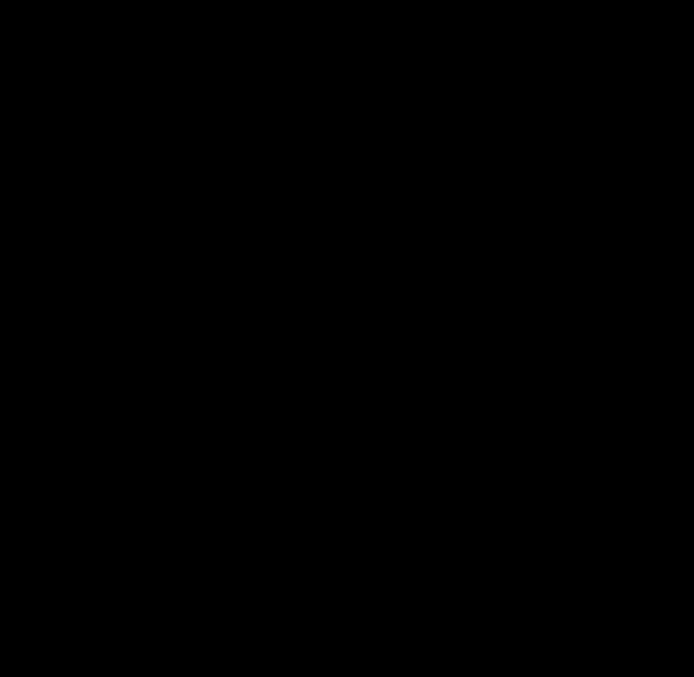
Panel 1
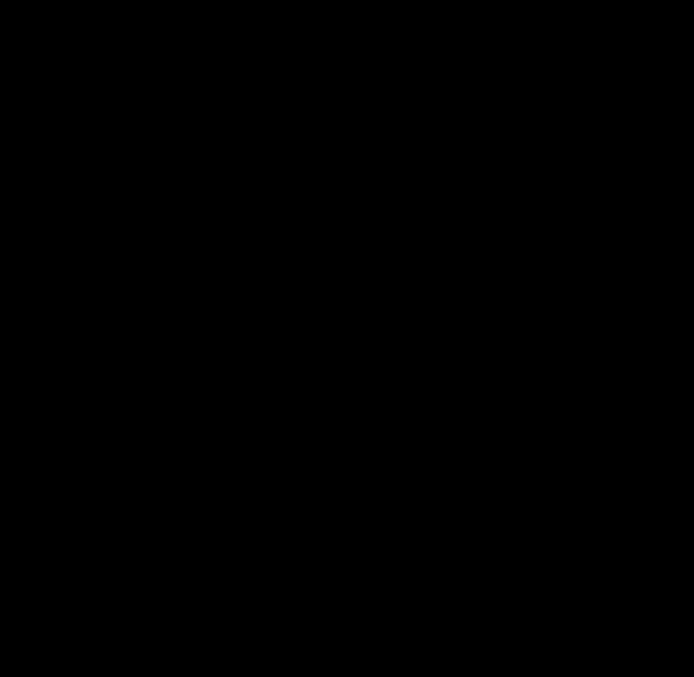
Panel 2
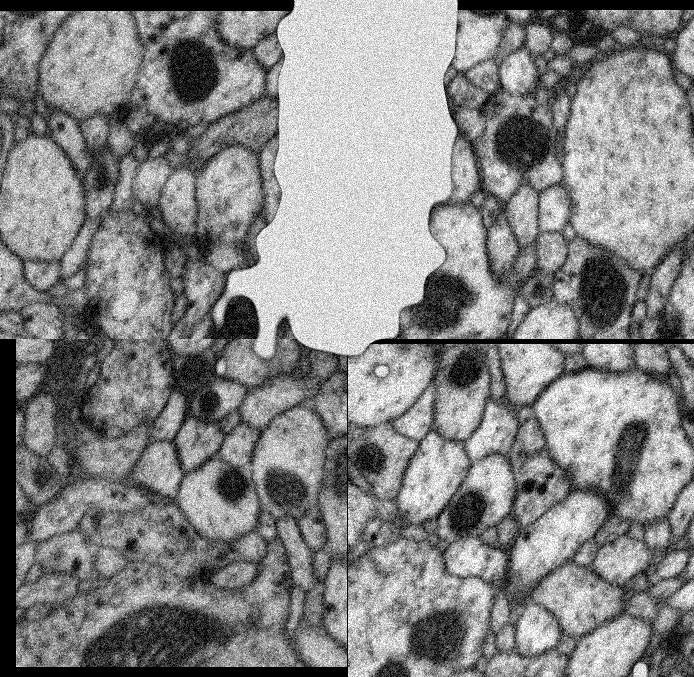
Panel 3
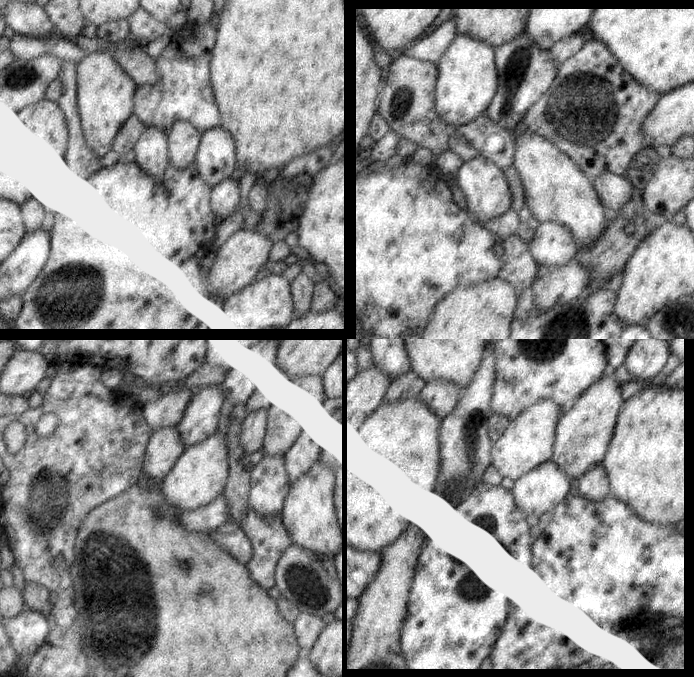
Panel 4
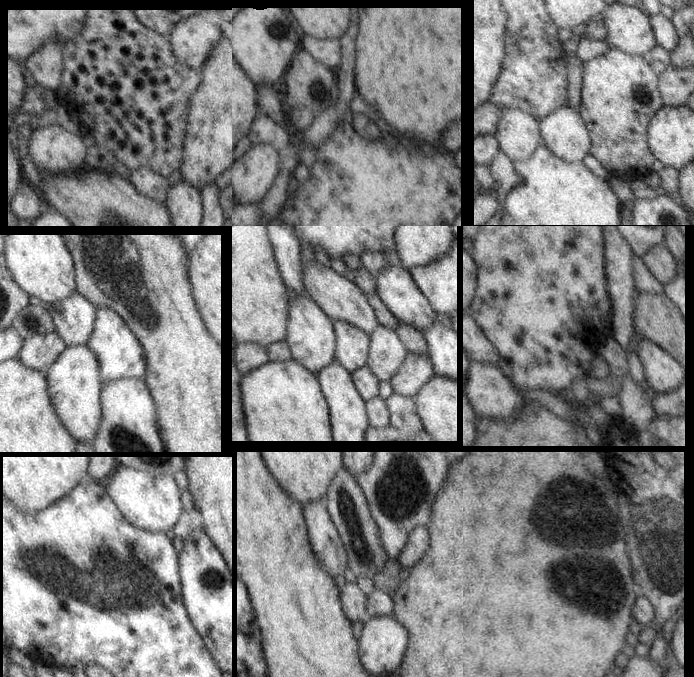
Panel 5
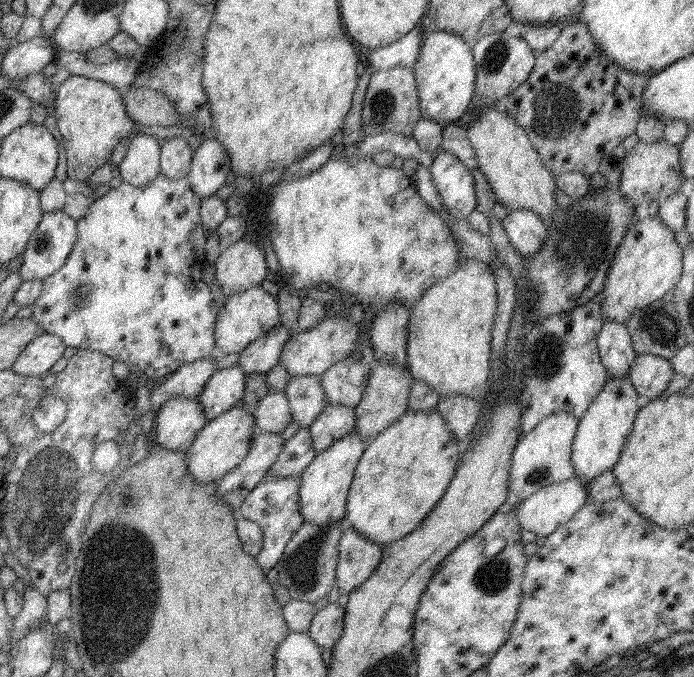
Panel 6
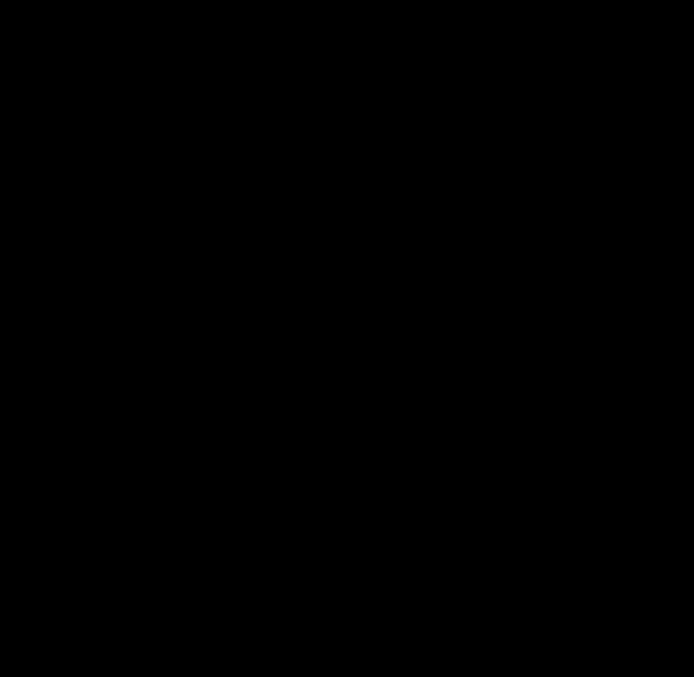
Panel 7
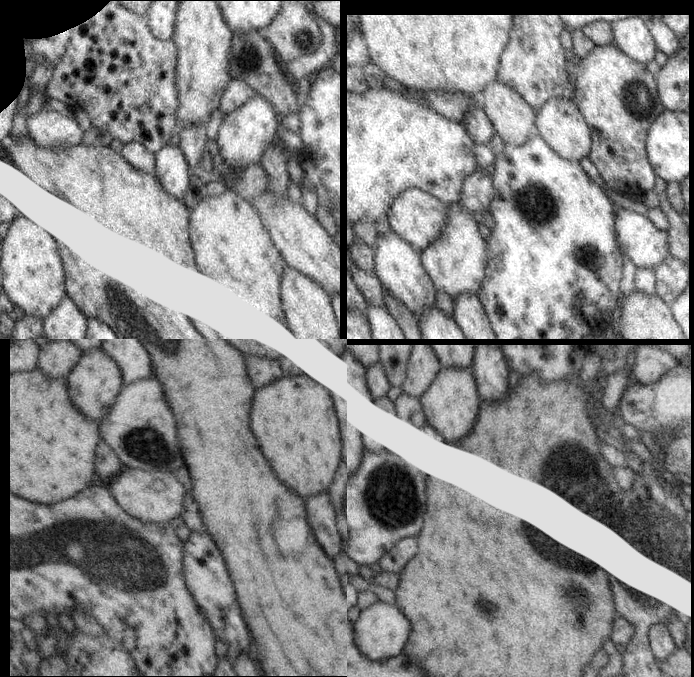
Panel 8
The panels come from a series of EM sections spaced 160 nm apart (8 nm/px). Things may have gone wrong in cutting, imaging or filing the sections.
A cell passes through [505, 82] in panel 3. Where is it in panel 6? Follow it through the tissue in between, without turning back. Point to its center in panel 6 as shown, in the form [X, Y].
[143, 19]

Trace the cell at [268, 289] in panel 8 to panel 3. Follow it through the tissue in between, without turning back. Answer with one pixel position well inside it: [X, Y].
[88, 69]

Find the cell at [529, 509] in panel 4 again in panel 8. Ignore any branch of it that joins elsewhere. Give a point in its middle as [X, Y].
[152, 497]

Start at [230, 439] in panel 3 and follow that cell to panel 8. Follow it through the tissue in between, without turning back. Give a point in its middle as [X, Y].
[422, 367]

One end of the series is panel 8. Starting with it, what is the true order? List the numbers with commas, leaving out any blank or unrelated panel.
8, 5, 6, 4, 3

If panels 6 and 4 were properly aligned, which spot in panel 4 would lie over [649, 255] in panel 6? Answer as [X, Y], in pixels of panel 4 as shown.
[676, 248]

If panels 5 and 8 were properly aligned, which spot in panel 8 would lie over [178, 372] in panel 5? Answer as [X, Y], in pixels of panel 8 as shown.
[193, 385]

